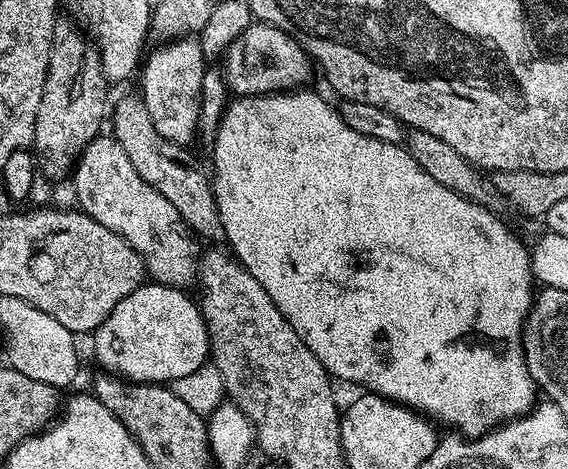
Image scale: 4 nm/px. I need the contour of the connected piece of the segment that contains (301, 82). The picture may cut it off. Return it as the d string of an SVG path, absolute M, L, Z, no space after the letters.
M259 20L246 29L239 38L232 42L224 53L224 61L226 60L226 68L224 67L224 77L227 87L237 97L256 97L262 94L285 93L295 89L305 87L312 74L314 74L314 64L307 53L303 50L303 46L289 32L270 25L268 22Z

